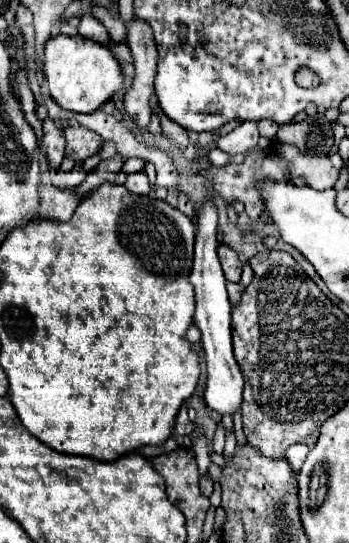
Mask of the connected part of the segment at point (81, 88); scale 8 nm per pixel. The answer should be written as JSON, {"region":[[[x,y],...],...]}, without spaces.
{"region":[[[55,35],[53,41],[45,45],[43,73],[49,83],[49,93],[53,101],[73,113],[93,113],[123,87],[121,65],[113,57],[109,47],[99,45],[81,35]]]}

